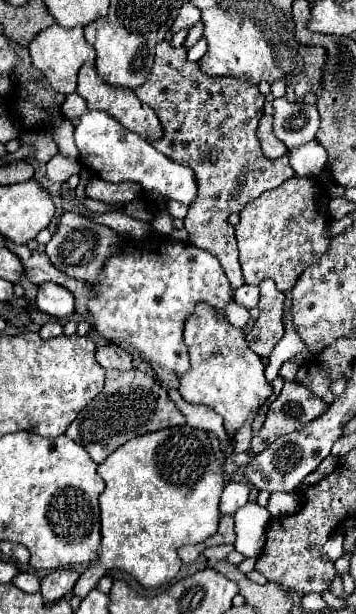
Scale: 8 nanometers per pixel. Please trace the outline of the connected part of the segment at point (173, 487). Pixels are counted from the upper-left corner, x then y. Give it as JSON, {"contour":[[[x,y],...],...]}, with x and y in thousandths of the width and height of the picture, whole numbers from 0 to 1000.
{"contour":[[[520,691],[402,707],[329,730],[272,765],[301,788],[278,808],[278,909],[211,948],[211,971],[239,974],[317,925],[362,932],[402,958],[452,958],[514,922],[497,896],[525,886],[565,886],[610,866],[615,808],[632,782],[576,700]]]}

